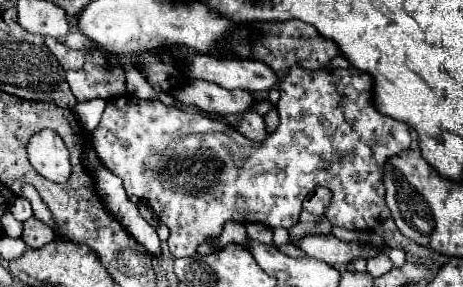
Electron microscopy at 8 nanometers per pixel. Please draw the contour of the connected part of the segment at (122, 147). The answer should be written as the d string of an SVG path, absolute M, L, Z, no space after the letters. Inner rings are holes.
M293 67L279 83L279 129L263 143L253 143L237 129L219 121L163 105L159 99L143 101L133 95L119 95L117 99L107 101L101 123L93 129L93 137L97 137L95 151L101 163L123 181L127 195L149 199L159 221L163 221L171 231L167 245L173 257L193 255L207 237L219 237L223 223L229 219L239 223L263 223L271 229L289 229L299 219L307 191L317 185L327 187L333 193L333 203L327 207L327 219L333 225L359 231L377 229L389 217L383 199L385 191L381 187L383 163L411 145L411 127L377 111L373 103L373 87L375 81L369 73L365 75L365 71L309 71ZM345 87L353 87L357 93L353 101L345 95Z

